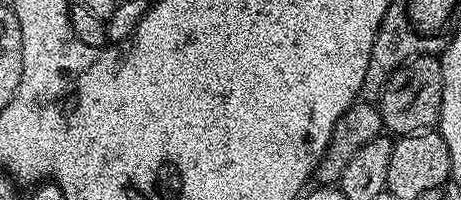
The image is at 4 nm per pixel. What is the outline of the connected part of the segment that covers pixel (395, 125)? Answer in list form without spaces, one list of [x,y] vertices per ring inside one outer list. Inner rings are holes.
[[[413,56],[393,71],[377,98],[383,128],[391,135],[406,135],[431,131],[439,124],[441,95],[443,94],[443,66],[438,56]]]

